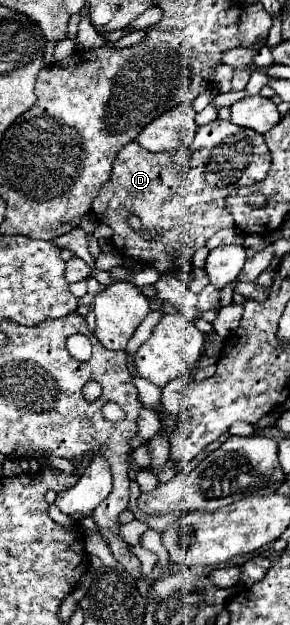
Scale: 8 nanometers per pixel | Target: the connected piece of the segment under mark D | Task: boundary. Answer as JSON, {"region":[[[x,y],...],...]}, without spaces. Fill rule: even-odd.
{"region":[[[216,119],[198,127],[194,145],[188,149],[150,153],[136,141],[124,145],[114,161],[110,179],[92,201],[90,213],[98,223],[106,223],[114,231],[110,241],[122,255],[156,267],[160,273],[174,273],[217,231],[235,227],[232,215],[224,207],[224,199],[236,187],[262,181],[268,169],[270,155],[260,133]],[[130,215],[136,215],[142,227],[158,229],[160,237],[156,241],[142,239],[128,225]]]}

